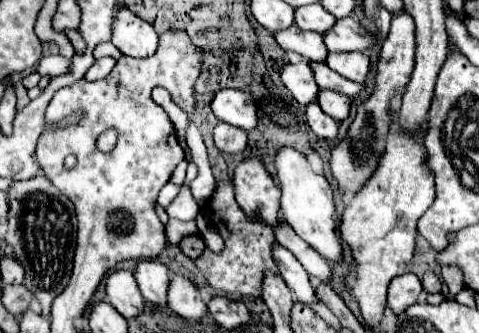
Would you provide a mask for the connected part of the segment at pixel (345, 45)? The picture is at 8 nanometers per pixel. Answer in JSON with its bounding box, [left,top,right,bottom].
[323,16,375,52]

